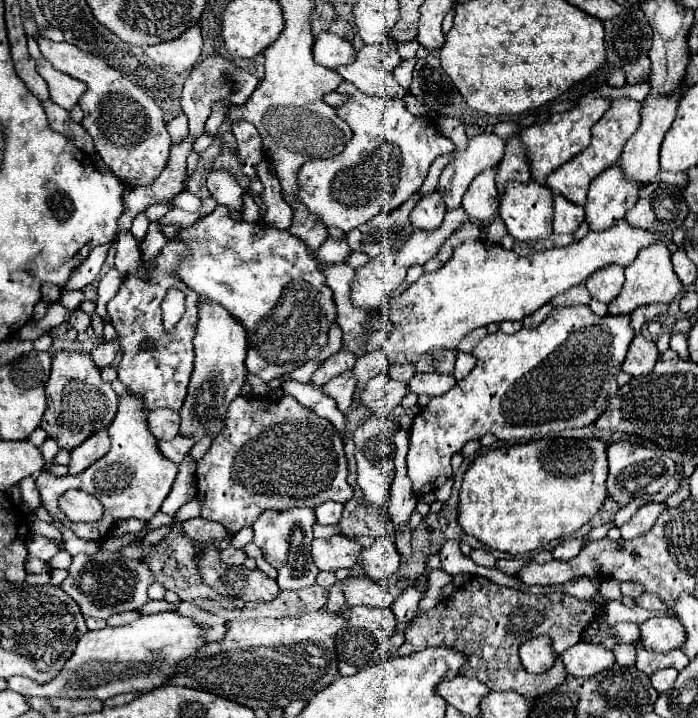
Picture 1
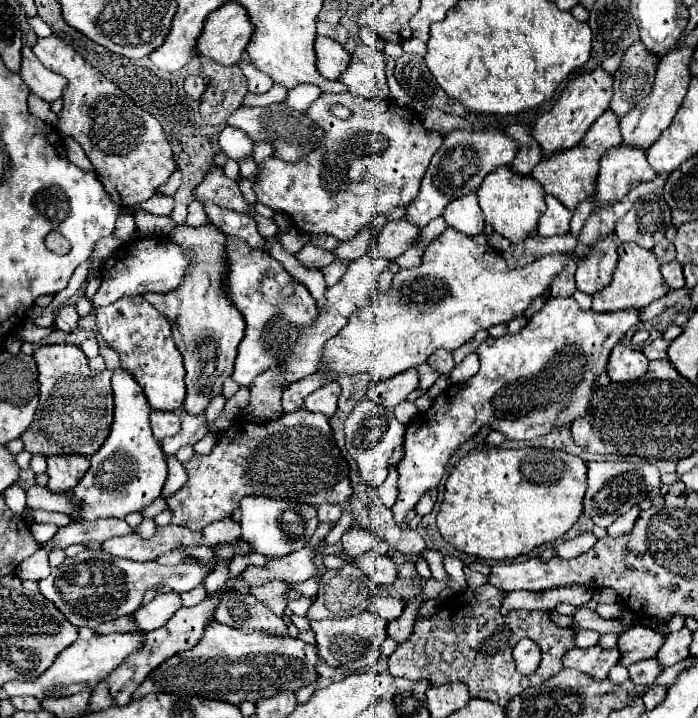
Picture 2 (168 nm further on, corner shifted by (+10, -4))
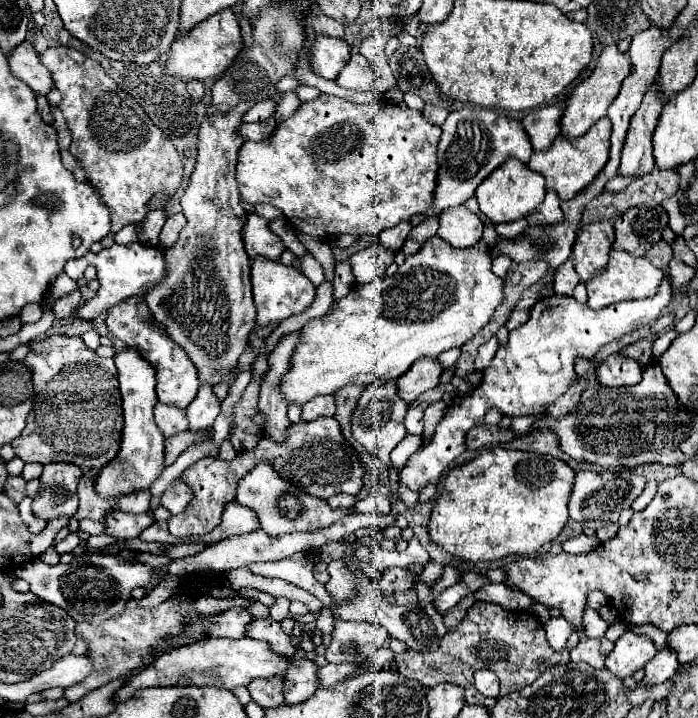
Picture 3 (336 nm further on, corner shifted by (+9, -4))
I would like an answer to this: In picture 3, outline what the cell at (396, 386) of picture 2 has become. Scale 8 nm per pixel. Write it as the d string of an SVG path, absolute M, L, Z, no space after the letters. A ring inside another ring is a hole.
M419 358L401 378L397 378L399 394L405 402L415 402L423 392L435 388L443 374L437 358Z

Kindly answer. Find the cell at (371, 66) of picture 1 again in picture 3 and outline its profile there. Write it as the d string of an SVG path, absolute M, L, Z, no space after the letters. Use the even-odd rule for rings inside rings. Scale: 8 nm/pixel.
M353 54L351 60L343 66L343 70L339 72L337 80L335 80L341 88L349 88L349 90L359 90L359 92L367 92L373 88L375 82L375 72L373 66L369 64L369 60L363 54Z

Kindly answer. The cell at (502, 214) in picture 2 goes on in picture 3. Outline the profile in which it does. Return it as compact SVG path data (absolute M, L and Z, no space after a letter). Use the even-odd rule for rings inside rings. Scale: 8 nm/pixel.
M507 158L497 170L493 170L493 174L489 174L489 178L485 178L485 182L481 182L481 186L477 186L475 198L477 198L479 210L493 224L511 222L511 220L523 218L525 214L531 214L533 210L537 210L537 204L541 204L545 198L545 178L529 170L517 158Z

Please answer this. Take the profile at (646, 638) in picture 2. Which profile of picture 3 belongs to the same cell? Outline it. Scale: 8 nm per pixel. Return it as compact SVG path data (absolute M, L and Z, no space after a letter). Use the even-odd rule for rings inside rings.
M627 630L617 642L613 652L605 660L605 668L613 672L617 678L631 676L633 672L641 670L653 656L657 654L653 642L647 636L633 634Z

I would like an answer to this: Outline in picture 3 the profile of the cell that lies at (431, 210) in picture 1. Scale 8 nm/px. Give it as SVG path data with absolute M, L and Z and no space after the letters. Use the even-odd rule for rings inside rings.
M377 242L353 254L349 262L351 262L351 272L357 284L369 284L373 280L385 278L385 270L389 264L393 264L393 256L395 256L393 250L381 250Z

